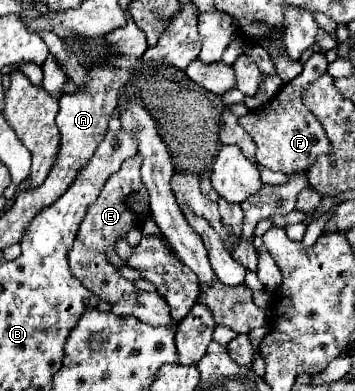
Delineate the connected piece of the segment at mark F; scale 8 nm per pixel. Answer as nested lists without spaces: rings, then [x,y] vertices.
[[[314,53],[306,63],[298,77],[294,77],[290,83],[286,83],[272,101],[268,101],[264,107],[258,107],[250,111],[248,115],[240,117],[238,123],[246,129],[246,133],[256,141],[256,155],[258,163],[270,171],[280,173],[302,173],[308,171],[308,167],[320,157],[320,155],[332,155],[332,143],[326,139],[324,127],[318,123],[318,119],[306,109],[302,103],[302,95],[308,89],[308,85],[322,77],[326,73],[326,57],[324,53]]]

